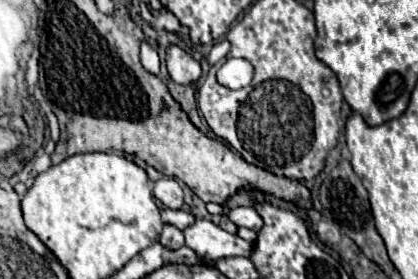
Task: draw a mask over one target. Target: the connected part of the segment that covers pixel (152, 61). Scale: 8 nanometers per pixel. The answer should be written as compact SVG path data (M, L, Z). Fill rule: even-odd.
M147 42L141 44L141 64L143 64L143 68L147 68L147 72L159 76L159 56L157 56L157 50L151 44L147 44Z

